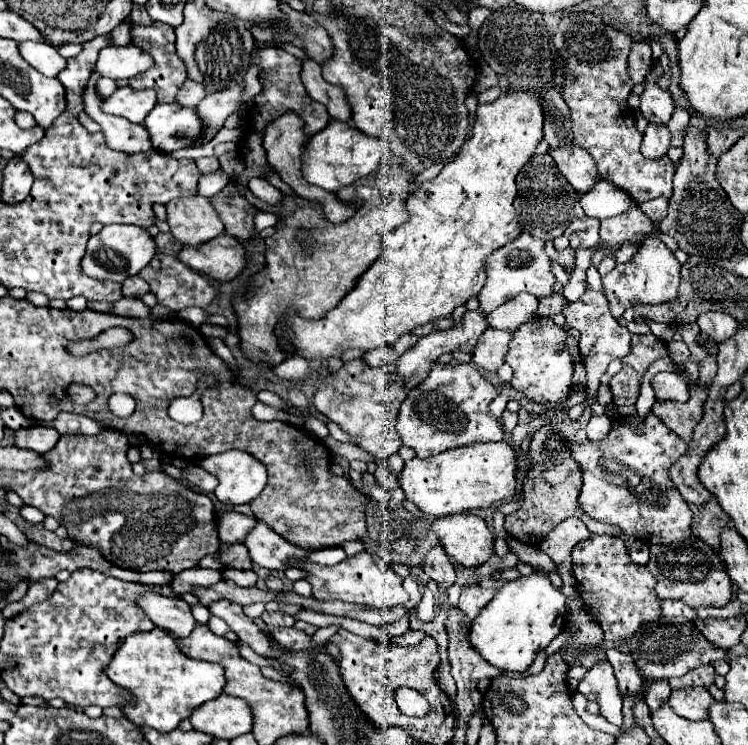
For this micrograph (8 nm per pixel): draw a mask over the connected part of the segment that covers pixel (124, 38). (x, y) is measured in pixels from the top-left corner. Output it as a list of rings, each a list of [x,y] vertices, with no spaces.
[[[124,21],[111,32],[115,45],[127,46],[128,44],[130,44],[130,29],[130,23]]]

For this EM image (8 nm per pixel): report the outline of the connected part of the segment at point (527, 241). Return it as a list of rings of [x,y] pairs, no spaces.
[[[522,233],[514,241],[506,243],[504,247],[496,249],[490,257],[486,257],[486,285],[480,291],[480,309],[488,315],[494,309],[498,309],[504,301],[510,297],[516,297],[518,293],[532,293],[538,299],[550,297],[554,293],[556,277],[552,273],[552,261],[544,251],[544,241],[530,237],[528,233]]]

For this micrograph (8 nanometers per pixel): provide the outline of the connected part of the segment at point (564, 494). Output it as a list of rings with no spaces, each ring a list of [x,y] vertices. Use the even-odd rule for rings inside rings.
[[[542,427],[532,435],[530,441],[530,451],[528,451],[528,459],[530,459],[530,469],[526,471],[524,483],[522,483],[522,491],[524,491],[524,503],[518,509],[518,513],[512,513],[506,517],[506,531],[526,543],[526,545],[538,545],[544,541],[544,537],[564,519],[568,517],[578,517],[580,521],[584,521],[584,525],[590,529],[590,533],[598,533],[598,535],[620,535],[618,527],[612,525],[602,525],[598,521],[594,521],[592,517],[588,517],[586,513],[580,511],[576,499],[582,487],[582,471],[578,467],[578,463],[572,459],[572,451],[564,445],[564,441],[560,439],[564,435],[558,435],[554,429],[550,427]],[[554,453],[560,453],[560,459],[552,457]]]

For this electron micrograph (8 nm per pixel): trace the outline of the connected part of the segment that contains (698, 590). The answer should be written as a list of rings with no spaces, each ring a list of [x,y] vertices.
[[[700,539],[650,545],[650,561],[646,563],[646,569],[650,569],[650,573],[656,577],[654,593],[658,599],[680,599],[690,607],[724,607],[732,601],[732,579],[722,565],[720,551],[710,549],[710,545]]]

